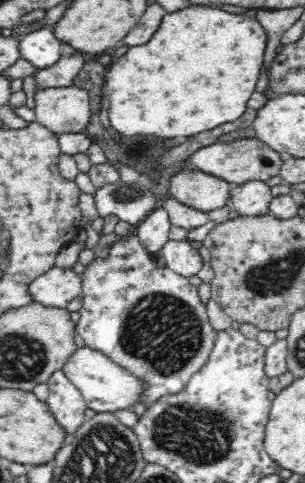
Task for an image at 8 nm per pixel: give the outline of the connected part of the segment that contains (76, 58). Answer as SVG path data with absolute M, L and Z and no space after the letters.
M76 53L72 57L60 57L60 61L44 71L37 71L30 75L36 82L36 89L66 88L73 85L76 75L85 65L85 57L82 53Z

